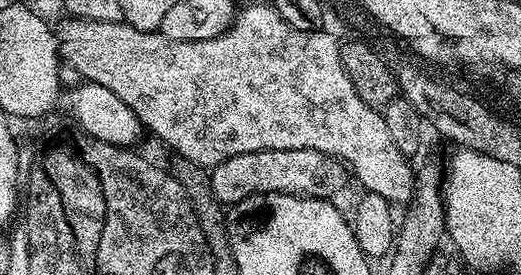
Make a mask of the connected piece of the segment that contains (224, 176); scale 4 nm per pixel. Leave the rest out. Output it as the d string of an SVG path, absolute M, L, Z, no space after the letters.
M240 149L235 150L232 157L220 161L209 172L210 184L208 190L216 201L223 205L233 205L240 199L246 199L249 195L259 195L260 193L288 193L289 195L303 195L306 191L314 191L311 197L322 198L322 191L318 191L318 183L330 183L330 175L338 175L338 167L334 167L334 158L327 155L322 159L323 151L314 155L316 149L256 149L252 153L244 153Z

